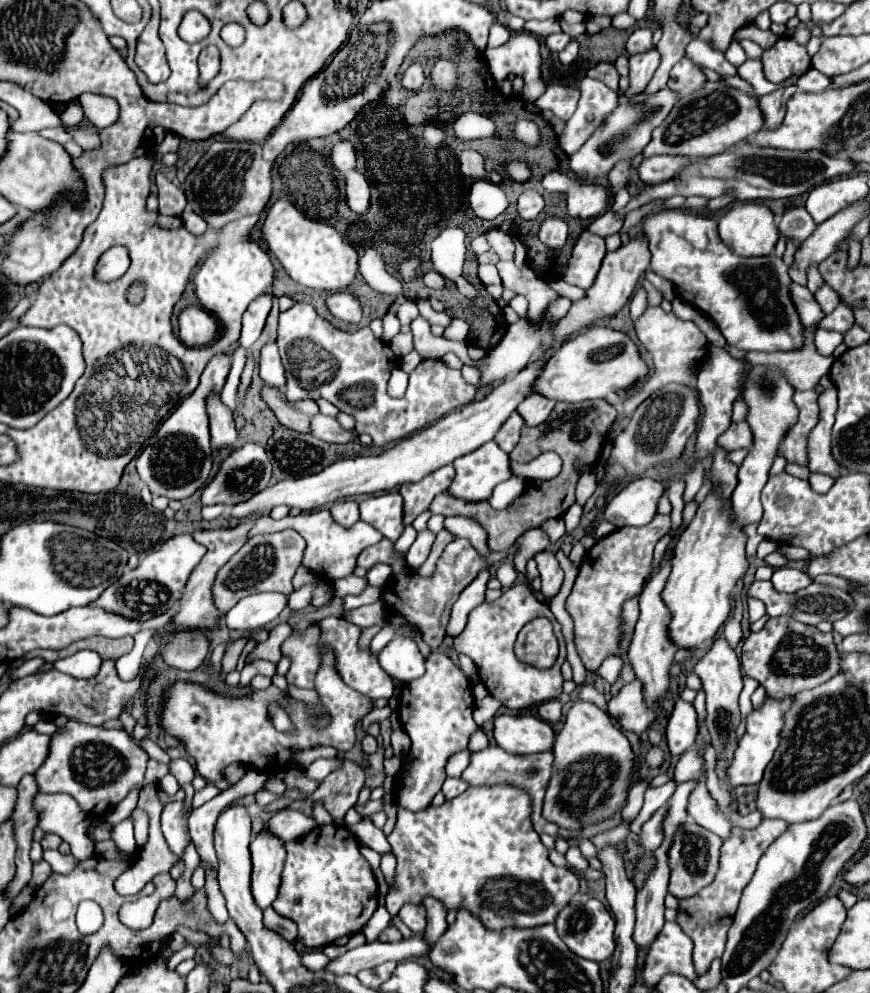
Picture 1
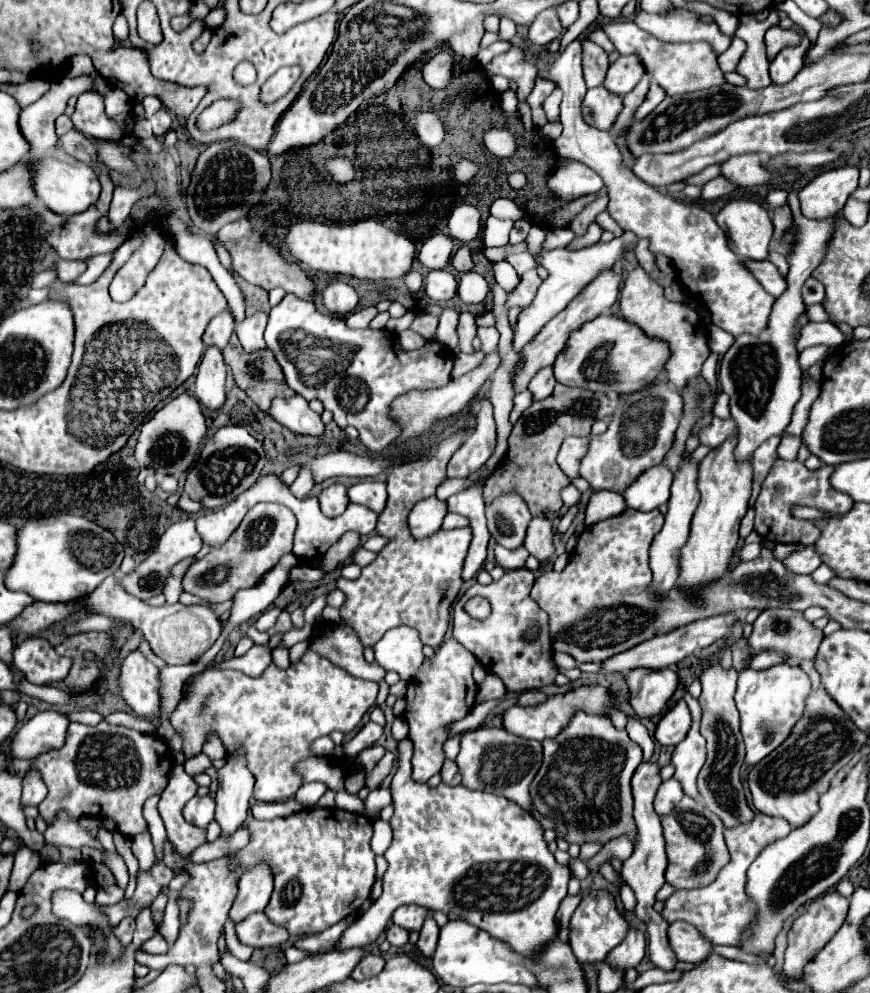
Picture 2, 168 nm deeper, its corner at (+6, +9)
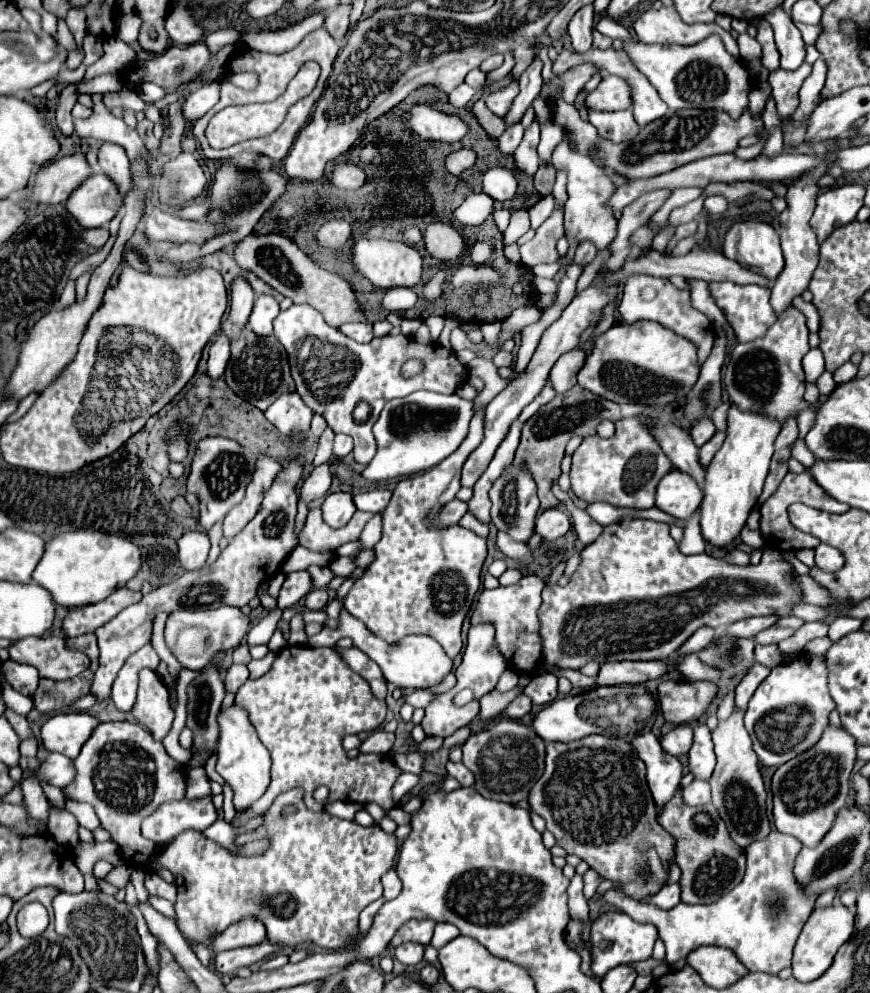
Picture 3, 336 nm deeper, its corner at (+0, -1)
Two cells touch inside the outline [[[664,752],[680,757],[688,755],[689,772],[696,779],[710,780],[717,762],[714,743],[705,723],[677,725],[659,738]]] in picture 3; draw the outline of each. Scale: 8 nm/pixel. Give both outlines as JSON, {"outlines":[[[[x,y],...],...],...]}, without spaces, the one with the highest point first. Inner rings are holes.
{"outlines":[[[[696,723],[693,728],[693,744],[689,757],[689,772],[696,779],[710,780],[717,762],[714,743],[708,726],[705,723]]],[[[677,725],[659,738],[664,752],[680,757],[690,752],[693,744],[694,725]]]]}

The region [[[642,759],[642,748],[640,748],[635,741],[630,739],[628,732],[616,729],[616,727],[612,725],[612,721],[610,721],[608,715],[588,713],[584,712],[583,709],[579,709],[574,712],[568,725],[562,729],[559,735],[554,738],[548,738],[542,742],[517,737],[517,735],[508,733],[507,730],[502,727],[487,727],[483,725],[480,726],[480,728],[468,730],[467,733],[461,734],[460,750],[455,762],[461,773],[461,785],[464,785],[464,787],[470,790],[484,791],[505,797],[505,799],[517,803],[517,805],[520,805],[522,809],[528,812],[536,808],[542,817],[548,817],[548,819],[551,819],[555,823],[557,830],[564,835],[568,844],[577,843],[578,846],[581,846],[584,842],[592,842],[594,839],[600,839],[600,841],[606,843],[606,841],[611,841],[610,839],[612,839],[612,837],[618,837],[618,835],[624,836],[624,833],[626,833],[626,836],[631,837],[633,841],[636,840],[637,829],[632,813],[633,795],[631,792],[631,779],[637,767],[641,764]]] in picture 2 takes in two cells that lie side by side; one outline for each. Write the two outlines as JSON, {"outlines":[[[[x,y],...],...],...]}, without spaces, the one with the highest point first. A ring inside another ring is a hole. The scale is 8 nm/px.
{"outlines":[[[[576,710],[568,725],[554,738],[542,741],[543,763],[534,776],[529,787],[534,808],[542,817],[548,817],[557,826],[568,844],[600,841],[611,841],[618,835],[629,836],[636,840],[637,829],[633,819],[633,795],[631,779],[643,759],[643,751],[635,741],[630,739],[628,732],[616,729],[608,715],[599,715]]],[[[483,725],[461,734],[460,750],[455,762],[464,787],[505,797],[528,812],[534,809],[529,787],[543,763],[542,742],[517,737],[502,727]]]]}

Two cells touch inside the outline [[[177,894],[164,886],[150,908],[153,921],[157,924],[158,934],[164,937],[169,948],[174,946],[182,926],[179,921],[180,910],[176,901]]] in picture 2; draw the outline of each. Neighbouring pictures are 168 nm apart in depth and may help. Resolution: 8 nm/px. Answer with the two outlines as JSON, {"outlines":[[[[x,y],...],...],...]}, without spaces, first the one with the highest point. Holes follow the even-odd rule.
{"outlines":[[[[164,886],[161,892],[165,892],[165,895],[168,896],[168,902],[164,910],[162,921],[160,921],[160,924],[157,924],[157,931],[159,935],[164,937],[164,940],[167,941],[167,945],[171,948],[174,946],[182,926],[179,921],[180,910],[176,901],[178,893],[170,891],[167,886]]],[[[160,892],[158,897],[154,899],[154,902],[152,903],[150,909],[152,913],[151,916],[156,924],[160,924],[160,921],[162,921],[167,902],[168,902],[168,896],[165,895],[165,892]]]]}

